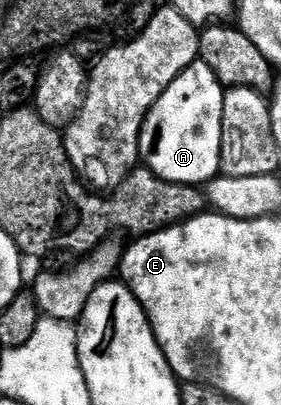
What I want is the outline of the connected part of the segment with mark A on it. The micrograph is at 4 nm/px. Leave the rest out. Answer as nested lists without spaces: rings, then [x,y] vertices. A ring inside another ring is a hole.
[[[201,60],[194,62],[156,100],[142,125],[141,153],[145,165],[166,182],[201,187],[221,171],[221,118],[227,91]]]

